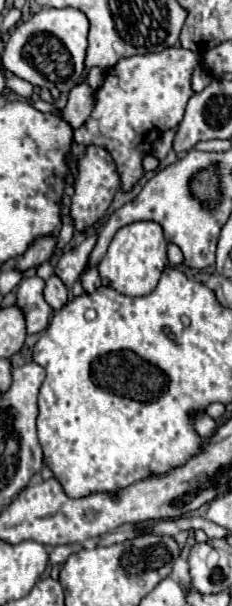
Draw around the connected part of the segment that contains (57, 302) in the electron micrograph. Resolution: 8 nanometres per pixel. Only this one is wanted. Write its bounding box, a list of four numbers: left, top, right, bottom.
[44,275,68,309]

